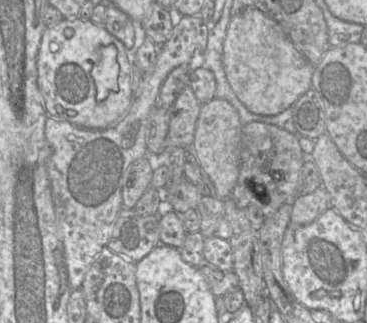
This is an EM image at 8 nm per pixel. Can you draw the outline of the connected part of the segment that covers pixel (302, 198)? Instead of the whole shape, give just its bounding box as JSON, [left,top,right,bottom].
[290,186,329,225]

